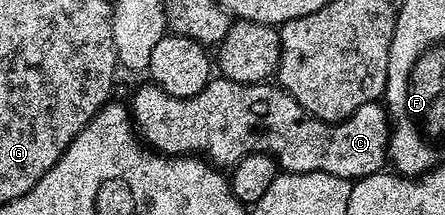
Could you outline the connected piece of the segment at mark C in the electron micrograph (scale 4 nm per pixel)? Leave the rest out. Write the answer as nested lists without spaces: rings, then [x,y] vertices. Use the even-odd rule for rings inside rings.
[[[213,77],[198,95],[186,99],[167,94],[152,81],[146,84],[146,87],[139,88],[133,95],[131,118],[138,136],[152,150],[162,155],[204,157],[218,168],[229,169],[240,159],[247,157],[249,152],[262,151],[265,155],[273,156],[277,160],[278,168],[290,175],[331,173],[335,177],[343,177],[350,181],[376,175],[384,168],[381,166],[386,166],[391,124],[388,110],[380,102],[359,105],[359,109],[355,109],[351,117],[342,119],[339,123],[324,123],[322,119],[315,119],[305,112],[299,101],[295,101],[295,97],[287,94],[281,86],[269,81],[236,83],[230,79]]]

